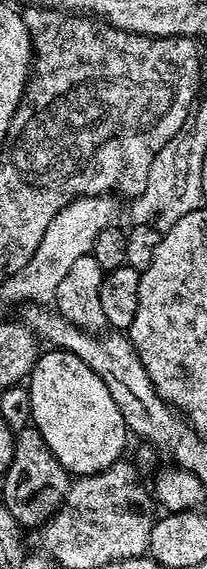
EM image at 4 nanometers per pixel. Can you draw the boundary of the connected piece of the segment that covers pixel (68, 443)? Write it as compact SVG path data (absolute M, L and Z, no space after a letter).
M49 348L38 357L37 363L27 379L29 395L31 396L31 408L33 409L32 425L47 440L47 448L55 452L59 464L68 470L70 475L84 476L87 474L98 474L109 466L114 466L122 457L125 450L125 436L127 437L126 424L119 412L119 404L111 400L111 392L107 392L107 384L79 360L69 350L58 350Z

